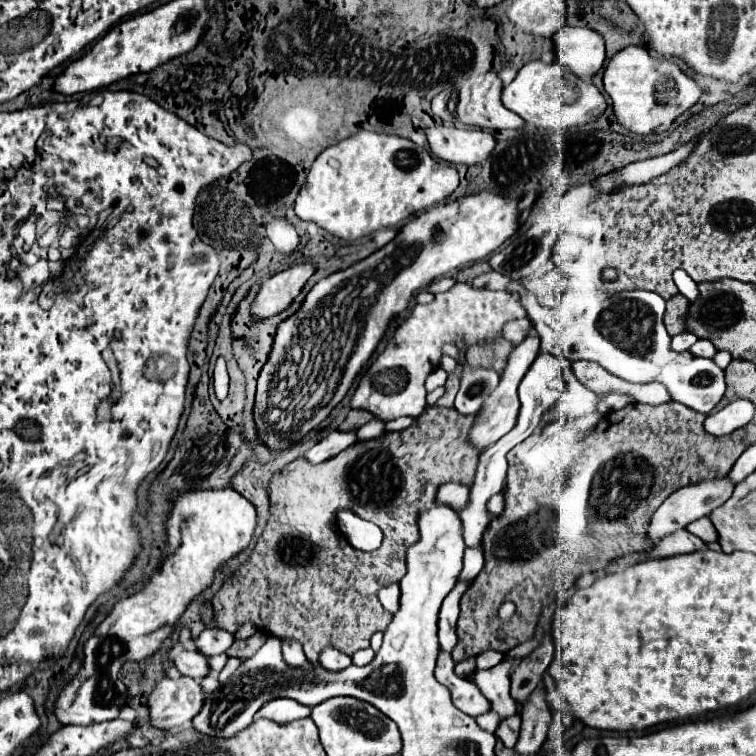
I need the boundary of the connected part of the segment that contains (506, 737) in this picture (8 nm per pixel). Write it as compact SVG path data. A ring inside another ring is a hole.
M514 715L512 719L502 719L502 723L496 729L496 735L504 741L506 747L514 747L520 731L520 717Z

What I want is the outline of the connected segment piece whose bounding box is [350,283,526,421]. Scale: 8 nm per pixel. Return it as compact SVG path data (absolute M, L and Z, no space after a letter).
M458 283L450 291L438 293L432 305L416 305L410 311L410 317L396 329L386 349L362 375L358 389L350 399L350 407L368 409L384 421L420 415L427 405L424 381L440 367L442 347L446 343L464 347L494 345L502 339L502 327L508 321L522 317L526 317L526 309L516 293L490 291L486 287L472 287L470 283Z

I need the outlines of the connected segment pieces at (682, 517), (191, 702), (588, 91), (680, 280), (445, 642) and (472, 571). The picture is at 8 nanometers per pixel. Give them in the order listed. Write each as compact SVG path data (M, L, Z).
M722 477L722 479L708 479L708 481L700 481L696 485L686 485L678 491L674 491L660 507L658 511L652 515L652 521L650 521L650 527L648 527L648 541L652 545L656 545L662 537L678 531L678 529L684 529L688 523L692 523L694 519L700 519L700 517L706 517L710 515L716 507L720 507L722 503L726 503L730 497L732 497L732 489L734 489L734 483L728 479L728 477Z
M164 677L154 687L152 695L146 701L152 725L160 729L190 723L194 715L198 715L198 711L202 709L202 703L204 703L202 685L190 677L180 679Z
M542 61L526 63L518 71L516 79L508 87L504 87L502 103L510 111L518 113L526 123L534 123L548 131L564 131L570 127L586 125L606 111L606 99L602 97L602 93L592 83L578 79L558 61L550 65Z
M674 271L674 283L682 295L686 295L690 301L698 297L698 283L686 275L686 271Z
M458 583L448 597L444 599L442 607L440 607L440 617L438 617L438 641L440 641L440 649L450 653L452 647L456 645L456 619L458 619L458 603L462 593L466 591L466 583Z
M466 547L463 557L463 569L458 581L471 582L484 566L483 550L480 547Z

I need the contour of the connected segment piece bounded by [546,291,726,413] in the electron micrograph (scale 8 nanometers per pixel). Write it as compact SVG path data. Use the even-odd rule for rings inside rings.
M622 291L618 295L614 295L610 299L610 307L606 311L600 313L598 321L594 325L586 325L586 313L582 317L578 317L576 321L570 321L564 329L556 329L562 331L562 335L552 335L552 345L546 343L546 351L554 353L554 355L562 355L568 361L596 361L600 363L606 371L610 371L612 375L626 379L630 383L662 383L670 397L694 411L700 413L710 413L712 407L722 399L726 383L724 383L724 371L712 361L712 359L704 359L704 357L694 357L690 353L676 353L670 349L670 335L664 327L664 307L666 301L658 295L658 293L650 293L650 291Z

